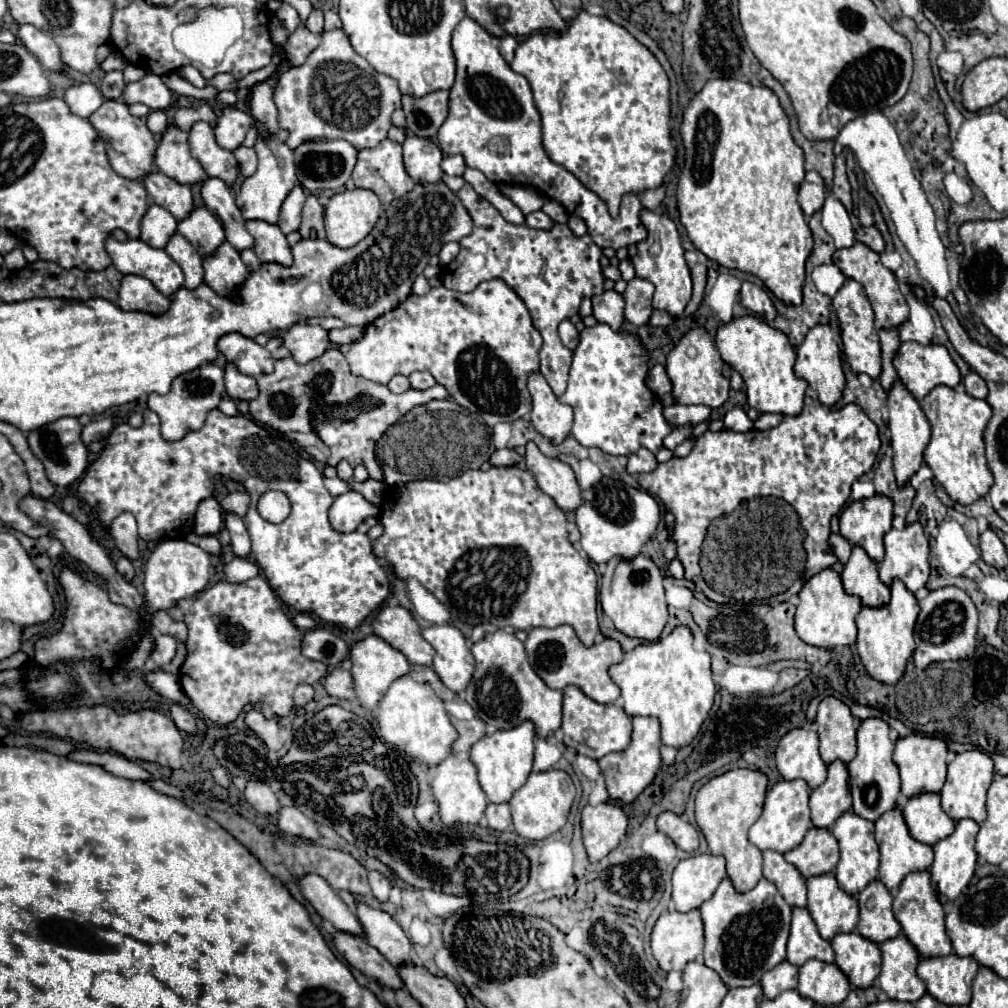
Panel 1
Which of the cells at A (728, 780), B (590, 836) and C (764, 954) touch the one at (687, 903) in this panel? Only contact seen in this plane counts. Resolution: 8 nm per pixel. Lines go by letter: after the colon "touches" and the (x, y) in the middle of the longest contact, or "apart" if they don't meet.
A: touches (724, 859)
B: apart
C: touches (713, 893)

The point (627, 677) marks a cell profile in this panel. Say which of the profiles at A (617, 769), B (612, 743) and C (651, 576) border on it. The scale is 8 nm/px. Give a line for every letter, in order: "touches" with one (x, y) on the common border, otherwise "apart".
A: touches (658, 721)
B: touches (624, 710)
C: touches (652, 640)

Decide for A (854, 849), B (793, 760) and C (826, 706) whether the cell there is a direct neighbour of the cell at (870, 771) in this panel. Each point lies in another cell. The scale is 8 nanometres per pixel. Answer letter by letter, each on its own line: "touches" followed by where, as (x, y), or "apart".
A: touches (862, 816)
B: apart
C: touches (856, 743)

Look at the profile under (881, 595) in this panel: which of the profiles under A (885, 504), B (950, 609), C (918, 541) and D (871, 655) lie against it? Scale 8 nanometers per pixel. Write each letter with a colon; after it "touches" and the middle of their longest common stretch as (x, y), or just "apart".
A: touches (865, 551)
B: apart
C: touches (879, 576)
D: touches (881, 605)

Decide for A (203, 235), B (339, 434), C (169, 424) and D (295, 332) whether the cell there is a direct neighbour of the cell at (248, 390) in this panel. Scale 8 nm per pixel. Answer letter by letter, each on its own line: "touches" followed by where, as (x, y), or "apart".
A: apart
B: touches (257, 388)
C: touches (223, 379)
D: apart

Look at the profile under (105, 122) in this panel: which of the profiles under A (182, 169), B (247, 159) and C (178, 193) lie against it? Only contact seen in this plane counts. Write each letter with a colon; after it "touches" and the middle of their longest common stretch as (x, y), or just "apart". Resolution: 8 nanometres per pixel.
A: touches (154, 151)
B: apart
C: touches (146, 174)

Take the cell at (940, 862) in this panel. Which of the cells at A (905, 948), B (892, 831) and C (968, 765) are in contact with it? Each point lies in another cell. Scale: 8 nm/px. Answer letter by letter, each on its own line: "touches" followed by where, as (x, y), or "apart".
A: apart
B: touches (933, 857)
C: touches (970, 819)

